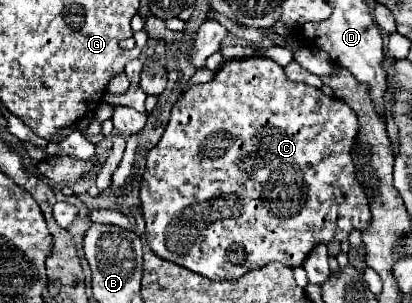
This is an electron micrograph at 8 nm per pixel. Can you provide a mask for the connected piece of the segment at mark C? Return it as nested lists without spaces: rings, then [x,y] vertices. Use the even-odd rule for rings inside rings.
[[[243,58],[225,62],[211,82],[193,84],[181,94],[171,110],[171,120],[165,128],[165,134],[161,136],[159,144],[147,154],[147,164],[141,178],[141,212],[145,220],[147,246],[159,258],[179,264],[211,280],[235,280],[273,260],[279,260],[291,268],[301,266],[307,254],[319,242],[329,242],[333,238],[343,240],[353,228],[365,228],[369,224],[369,202],[355,178],[355,166],[349,154],[357,130],[359,122],[351,106],[335,96],[325,96],[319,88],[285,80],[283,68],[271,58]]]

